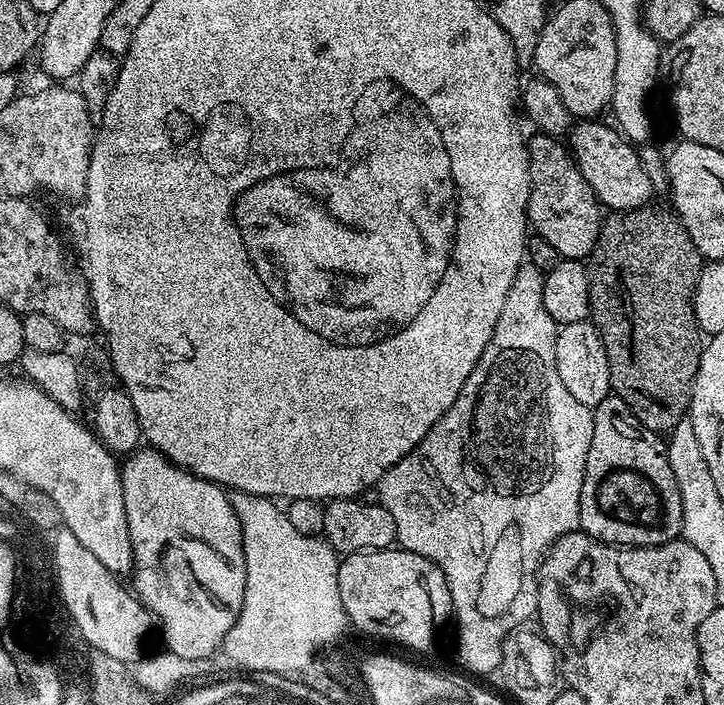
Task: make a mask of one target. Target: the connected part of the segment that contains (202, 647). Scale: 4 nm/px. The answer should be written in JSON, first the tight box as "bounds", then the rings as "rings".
{"bounds":[120,446,246,659],"rings":[[[151,446],[141,447],[131,453],[123,461],[120,469],[120,481],[122,482],[122,502],[126,502],[126,526],[130,536],[130,546],[132,547],[132,566],[134,577],[136,576],[135,595],[141,604],[149,610],[155,608],[208,608],[208,620],[172,620],[164,628],[164,640],[167,651],[182,655],[183,658],[209,659],[211,652],[223,645],[226,634],[234,626],[238,614],[242,610],[244,601],[244,591],[246,590],[246,558],[244,557],[244,547],[242,546],[242,530],[238,522],[238,514],[234,514],[234,506],[230,506],[228,492],[221,485],[213,484],[210,480],[204,480],[201,476],[196,476],[192,472],[187,472],[185,468],[179,468],[177,464],[168,460],[161,452],[156,451]]]}

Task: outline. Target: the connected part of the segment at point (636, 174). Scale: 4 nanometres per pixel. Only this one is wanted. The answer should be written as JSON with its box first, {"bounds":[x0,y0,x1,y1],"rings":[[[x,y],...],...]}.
{"bounds":[566,118,652,212],"rings":[[[584,118],[573,123],[566,140],[578,170],[582,170],[582,178],[586,178],[590,190],[594,190],[605,209],[625,212],[645,207],[651,201],[648,199],[652,196],[652,180],[648,177],[639,154],[611,123],[608,125],[599,124],[600,122],[596,118]]]}

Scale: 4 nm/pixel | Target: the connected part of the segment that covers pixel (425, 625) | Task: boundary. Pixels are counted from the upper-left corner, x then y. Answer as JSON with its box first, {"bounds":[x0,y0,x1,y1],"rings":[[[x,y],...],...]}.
{"bounds":[338,546,446,652],"rings":[[[393,546],[390,548],[382,548],[374,552],[350,552],[347,553],[340,560],[340,569],[338,570],[338,594],[342,594],[342,606],[344,612],[348,615],[348,623],[354,629],[357,628],[360,632],[365,632],[368,636],[381,636],[384,640],[393,640],[396,644],[405,644],[408,648],[413,648],[416,652],[424,652],[427,648],[436,648],[438,641],[432,637],[432,620],[424,620],[424,606],[426,604],[432,604],[430,600],[430,594],[428,594],[428,588],[426,586],[434,586],[434,610],[444,610],[444,608],[438,608],[442,606],[446,600],[446,578],[442,574],[442,570],[434,562],[430,562],[426,558],[422,558],[422,554],[414,554],[413,552],[406,552],[399,546]]]}

